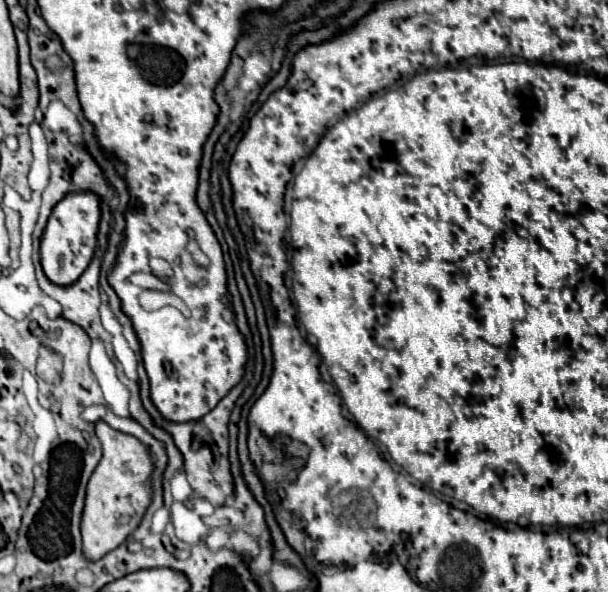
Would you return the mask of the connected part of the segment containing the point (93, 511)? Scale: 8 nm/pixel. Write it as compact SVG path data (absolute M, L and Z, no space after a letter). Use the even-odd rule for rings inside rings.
M103 420L95 424L95 434L103 444L103 458L89 478L85 508L81 516L83 556L91 562L115 550L139 526L147 506L151 504L151 494L147 490L147 484L153 470L153 460L147 448L137 438L113 430Z

